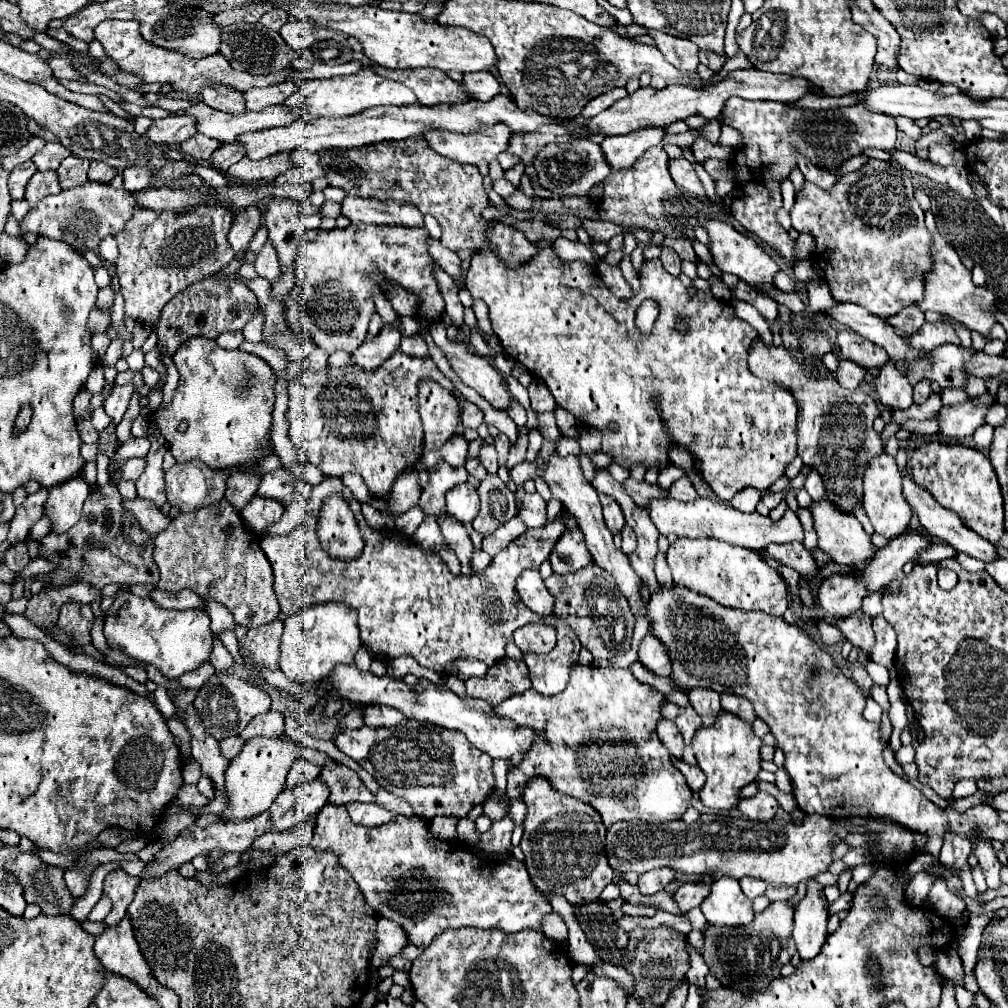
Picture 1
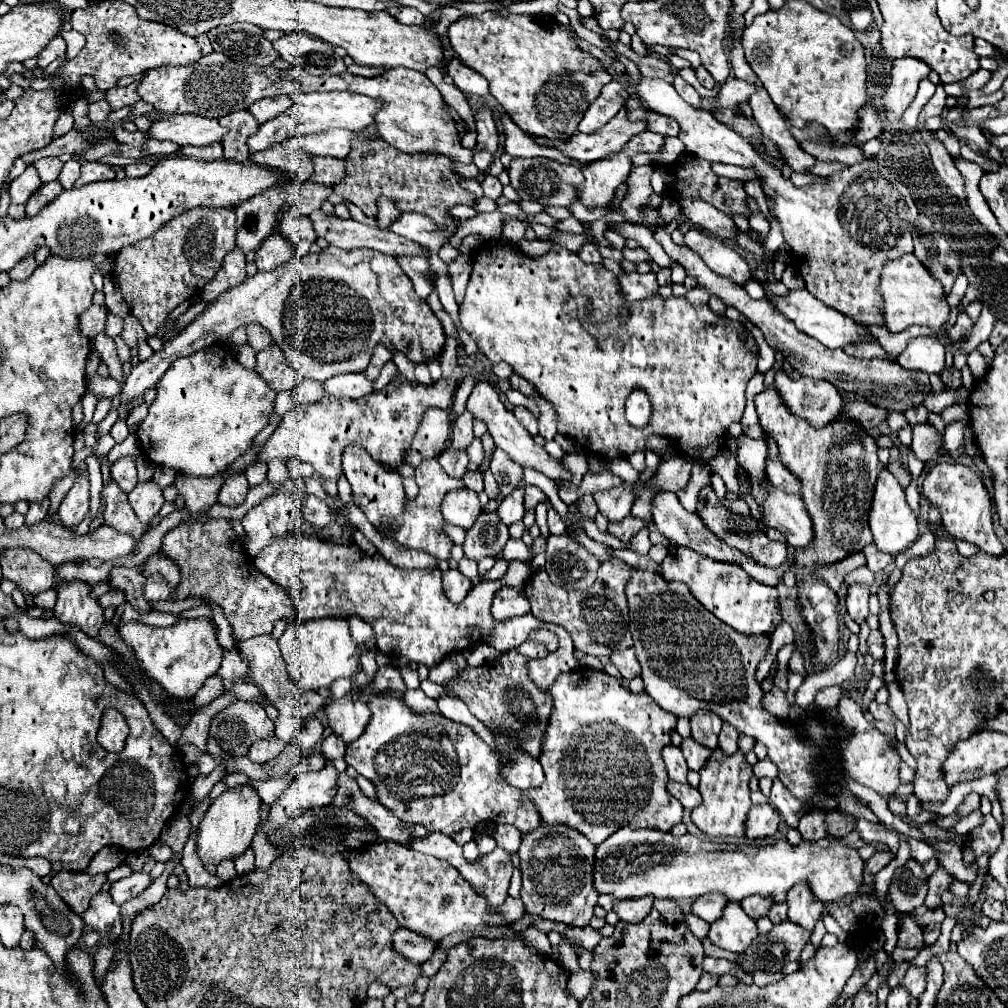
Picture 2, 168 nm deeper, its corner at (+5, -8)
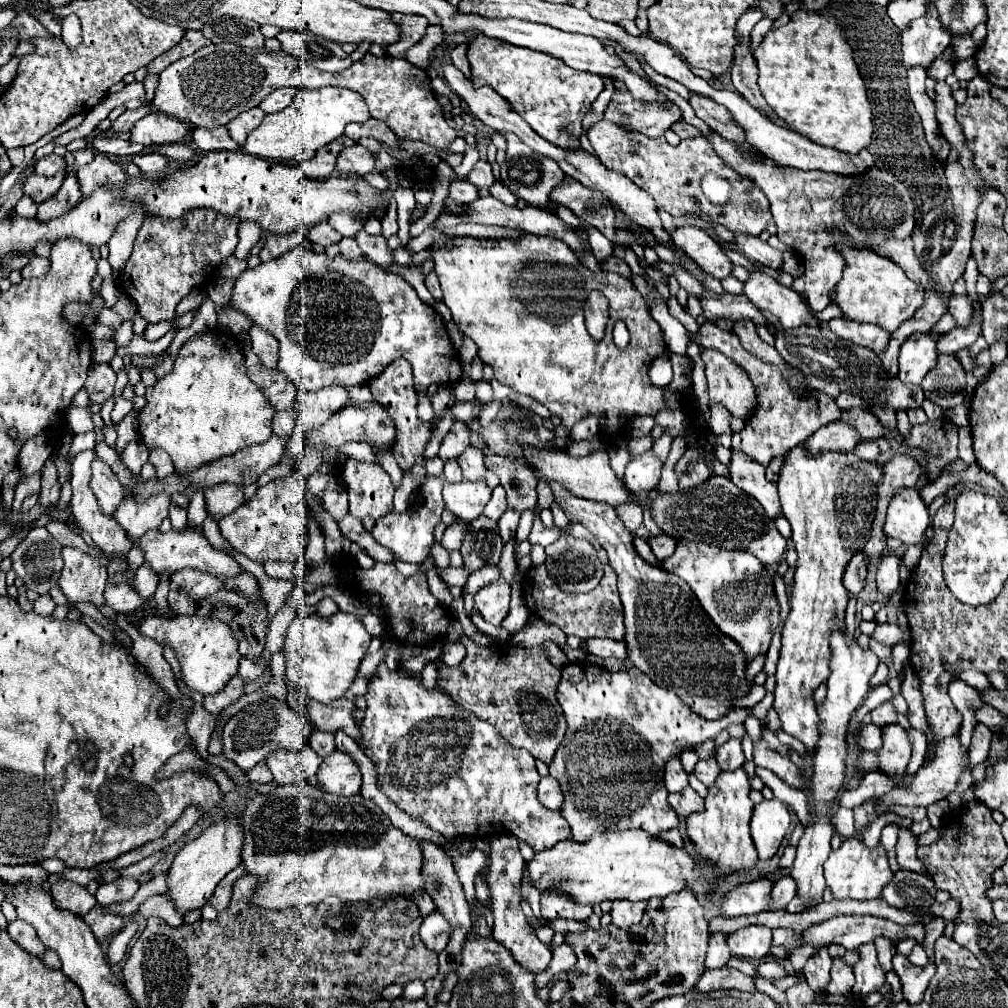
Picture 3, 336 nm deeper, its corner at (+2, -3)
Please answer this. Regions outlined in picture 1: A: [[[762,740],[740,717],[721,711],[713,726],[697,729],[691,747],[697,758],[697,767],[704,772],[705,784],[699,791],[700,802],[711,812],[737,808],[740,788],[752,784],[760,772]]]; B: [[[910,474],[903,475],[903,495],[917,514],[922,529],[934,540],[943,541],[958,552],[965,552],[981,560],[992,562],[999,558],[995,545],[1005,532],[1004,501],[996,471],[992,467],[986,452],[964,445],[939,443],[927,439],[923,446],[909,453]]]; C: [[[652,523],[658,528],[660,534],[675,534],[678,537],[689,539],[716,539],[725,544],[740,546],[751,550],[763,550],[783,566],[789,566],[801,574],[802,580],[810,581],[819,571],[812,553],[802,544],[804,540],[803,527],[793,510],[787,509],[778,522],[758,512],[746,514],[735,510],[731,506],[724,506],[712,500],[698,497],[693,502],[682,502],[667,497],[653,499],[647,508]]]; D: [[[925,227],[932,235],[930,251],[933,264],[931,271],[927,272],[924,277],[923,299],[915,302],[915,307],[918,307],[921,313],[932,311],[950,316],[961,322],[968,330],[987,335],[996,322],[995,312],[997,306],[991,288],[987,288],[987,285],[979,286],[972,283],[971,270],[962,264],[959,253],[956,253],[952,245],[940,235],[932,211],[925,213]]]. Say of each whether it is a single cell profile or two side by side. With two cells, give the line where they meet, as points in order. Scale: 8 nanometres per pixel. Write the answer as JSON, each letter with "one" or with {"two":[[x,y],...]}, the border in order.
{"A":"one","B":{"two":[[910,474],[942,506],[953,511],[977,534],[994,545]]},"C":{"two":[[801,542],[794,540],[780,543],[773,542],[764,548]]},"D":"one"}

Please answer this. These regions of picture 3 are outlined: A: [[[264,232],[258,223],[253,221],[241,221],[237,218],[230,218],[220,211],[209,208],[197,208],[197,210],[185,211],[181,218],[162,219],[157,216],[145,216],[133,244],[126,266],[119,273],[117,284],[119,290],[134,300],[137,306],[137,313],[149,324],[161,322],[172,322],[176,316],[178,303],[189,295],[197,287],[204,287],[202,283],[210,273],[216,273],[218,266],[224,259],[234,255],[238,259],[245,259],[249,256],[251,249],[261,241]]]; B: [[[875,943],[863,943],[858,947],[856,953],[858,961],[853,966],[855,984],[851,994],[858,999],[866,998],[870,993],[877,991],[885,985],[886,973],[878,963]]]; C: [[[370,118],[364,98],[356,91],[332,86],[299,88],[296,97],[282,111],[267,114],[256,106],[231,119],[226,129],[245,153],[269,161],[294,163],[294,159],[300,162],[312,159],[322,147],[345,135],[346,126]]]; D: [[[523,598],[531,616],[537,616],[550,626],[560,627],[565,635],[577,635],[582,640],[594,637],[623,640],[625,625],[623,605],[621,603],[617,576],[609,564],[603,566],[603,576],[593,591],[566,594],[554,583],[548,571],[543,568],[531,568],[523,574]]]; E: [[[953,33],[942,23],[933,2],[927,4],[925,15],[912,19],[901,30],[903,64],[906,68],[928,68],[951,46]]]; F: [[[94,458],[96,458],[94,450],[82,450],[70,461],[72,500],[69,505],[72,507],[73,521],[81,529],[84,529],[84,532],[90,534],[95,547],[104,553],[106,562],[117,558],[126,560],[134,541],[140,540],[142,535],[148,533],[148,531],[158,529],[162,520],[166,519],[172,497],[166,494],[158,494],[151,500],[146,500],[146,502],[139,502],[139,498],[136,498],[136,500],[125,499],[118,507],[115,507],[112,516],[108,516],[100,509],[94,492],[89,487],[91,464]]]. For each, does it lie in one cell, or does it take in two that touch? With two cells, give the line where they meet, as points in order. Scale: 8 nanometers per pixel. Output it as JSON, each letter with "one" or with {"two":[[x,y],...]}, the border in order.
{"A":{"two":[[241,221],[237,231],[238,242],[233,254]]},"B":"one","C":{"two":[[267,114],[245,137],[241,148]]},"D":"one","E":"one","F":{"two":[[112,515],[112,518],[133,541]]}}

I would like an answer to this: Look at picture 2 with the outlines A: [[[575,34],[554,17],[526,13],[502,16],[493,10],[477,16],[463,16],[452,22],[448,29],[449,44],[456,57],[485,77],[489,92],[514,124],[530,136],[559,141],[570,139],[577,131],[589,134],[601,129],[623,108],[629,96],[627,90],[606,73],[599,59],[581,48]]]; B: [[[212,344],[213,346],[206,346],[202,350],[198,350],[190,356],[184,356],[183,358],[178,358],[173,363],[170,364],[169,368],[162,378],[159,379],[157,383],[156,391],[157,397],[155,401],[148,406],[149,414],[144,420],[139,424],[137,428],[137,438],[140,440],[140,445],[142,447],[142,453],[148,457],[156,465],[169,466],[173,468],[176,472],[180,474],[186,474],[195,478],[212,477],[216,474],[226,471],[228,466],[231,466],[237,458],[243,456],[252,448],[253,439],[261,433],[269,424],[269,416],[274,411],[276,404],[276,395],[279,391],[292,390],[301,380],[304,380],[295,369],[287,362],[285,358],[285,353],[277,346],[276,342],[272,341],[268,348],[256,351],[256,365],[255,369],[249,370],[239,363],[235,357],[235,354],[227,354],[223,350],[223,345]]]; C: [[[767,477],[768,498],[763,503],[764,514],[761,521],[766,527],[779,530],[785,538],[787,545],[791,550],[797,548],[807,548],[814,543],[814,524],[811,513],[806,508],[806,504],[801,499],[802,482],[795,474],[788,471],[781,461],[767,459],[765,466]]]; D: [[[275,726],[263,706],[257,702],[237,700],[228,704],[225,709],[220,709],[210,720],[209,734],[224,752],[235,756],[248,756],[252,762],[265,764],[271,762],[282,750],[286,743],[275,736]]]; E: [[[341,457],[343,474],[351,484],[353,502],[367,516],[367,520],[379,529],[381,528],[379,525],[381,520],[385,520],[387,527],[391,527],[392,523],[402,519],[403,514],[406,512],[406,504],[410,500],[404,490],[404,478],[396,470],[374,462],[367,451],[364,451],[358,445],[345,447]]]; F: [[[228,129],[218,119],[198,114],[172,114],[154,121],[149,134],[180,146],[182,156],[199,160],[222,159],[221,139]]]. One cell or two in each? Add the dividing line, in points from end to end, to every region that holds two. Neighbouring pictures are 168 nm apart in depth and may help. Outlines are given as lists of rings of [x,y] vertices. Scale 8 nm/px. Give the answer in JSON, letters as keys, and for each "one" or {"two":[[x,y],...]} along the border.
{"A":{"two":[[613,79],[608,81],[599,90],[598,96],[584,111],[577,124],[578,130]]},"B":{"two":[[253,369],[266,381],[278,392]]},"C":{"two":[[767,484],[769,483],[787,493],[799,496]]},"D":{"two":[[274,735],[257,739],[248,748],[248,755]]},"E":"one","F":{"two":[[219,143],[216,142],[202,146],[180,146]]}}

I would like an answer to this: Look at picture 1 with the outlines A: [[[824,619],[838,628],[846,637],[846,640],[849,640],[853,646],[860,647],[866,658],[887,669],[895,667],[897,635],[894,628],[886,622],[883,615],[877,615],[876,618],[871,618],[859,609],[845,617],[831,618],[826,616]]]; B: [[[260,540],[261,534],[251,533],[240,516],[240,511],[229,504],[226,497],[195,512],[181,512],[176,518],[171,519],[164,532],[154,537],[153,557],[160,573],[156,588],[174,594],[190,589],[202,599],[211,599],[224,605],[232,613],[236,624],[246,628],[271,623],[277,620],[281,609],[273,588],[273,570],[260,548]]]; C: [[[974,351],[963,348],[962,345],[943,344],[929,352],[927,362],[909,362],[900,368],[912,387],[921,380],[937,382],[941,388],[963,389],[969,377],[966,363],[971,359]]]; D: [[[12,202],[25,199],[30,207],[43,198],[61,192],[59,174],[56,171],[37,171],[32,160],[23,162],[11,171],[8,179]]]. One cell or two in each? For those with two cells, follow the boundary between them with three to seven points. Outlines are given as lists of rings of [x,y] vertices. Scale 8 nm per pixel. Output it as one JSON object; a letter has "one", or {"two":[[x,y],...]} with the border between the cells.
{"A":{"two":[[873,618],[871,625],[874,640],[867,655]]},"B":"one","C":"one","D":{"two":[[36,170],[25,185],[25,198]]}}

